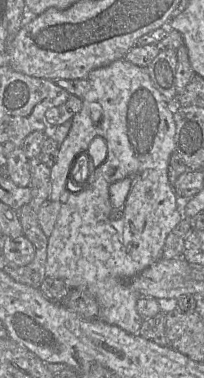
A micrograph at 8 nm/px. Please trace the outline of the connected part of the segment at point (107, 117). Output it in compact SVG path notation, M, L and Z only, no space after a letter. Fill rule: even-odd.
M125 58L116 60L112 62L111 64L96 68L87 76L87 79L90 83L90 90L84 95L82 98L82 108L81 110L76 113L72 119L71 119L71 129L66 137L66 139L63 141L63 143L60 145L59 153L57 160L55 164L51 167L51 174L50 174L50 194L49 199L52 201L60 201L60 211L59 215L55 224L55 227L53 229L53 232L48 237L48 244L47 244L47 259L46 259L46 267L45 267L45 274L46 277L56 278L62 280L67 287L70 289L82 289L88 291L97 301L99 305L99 315L98 318L105 321L106 323L115 325L123 329L129 334L135 335L139 333L141 324L143 322L142 317L139 315L136 309L136 303L138 300L138 293L136 293L134 290L132 290L126 283L126 281L133 276L137 275L150 265L152 265L154 262L162 258L162 251L163 246L165 244L165 240L168 236L168 234L177 226L177 224L182 220L183 213L182 213L182 203L184 201L181 201L178 197L178 195L175 193L172 185L169 182L168 177L168 165L170 161L170 157L172 153L175 151L175 115L174 115L174 108L171 104L166 102L162 94L154 87L151 78L147 72L146 68L142 68L139 66L136 66L129 61L127 61ZM94 106L99 106L100 108L100 119L96 118L93 115L92 118L92 109L93 111L95 108ZM97 137L102 137L107 145L107 156L106 159L102 164L100 164L97 167L90 166L90 170L95 171L94 179L89 180L89 173L87 169L87 173L84 176L84 181L80 184L79 183L79 171L76 173L76 179L74 182L76 184L73 184L75 188L77 188L75 191L77 193L72 193L68 190L68 182L69 182L69 174L71 167L73 166L74 162L76 166L80 161L84 160L83 157L87 156L86 152L87 149L91 143L91 141ZM126 178L129 178L131 180L130 189L128 191L128 194L126 196L126 199L124 201L122 208L122 215L121 217L117 219L111 218L111 213L113 212L113 204L111 203L111 197L110 197L110 186L116 182L122 181Z

